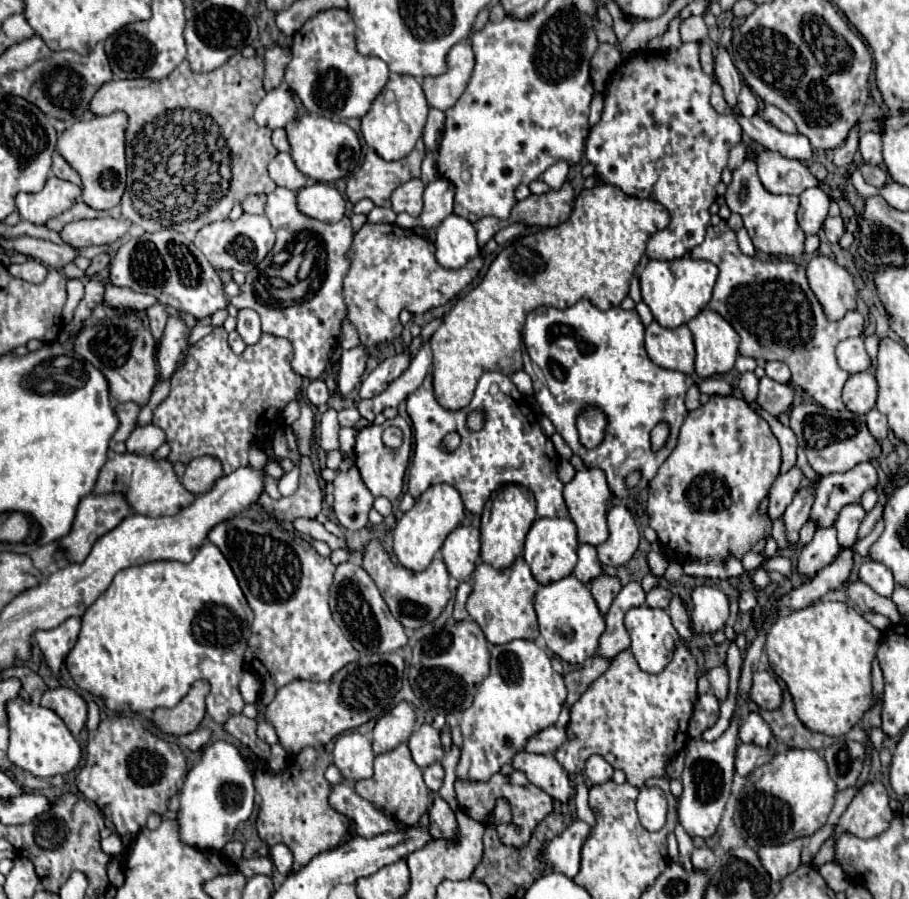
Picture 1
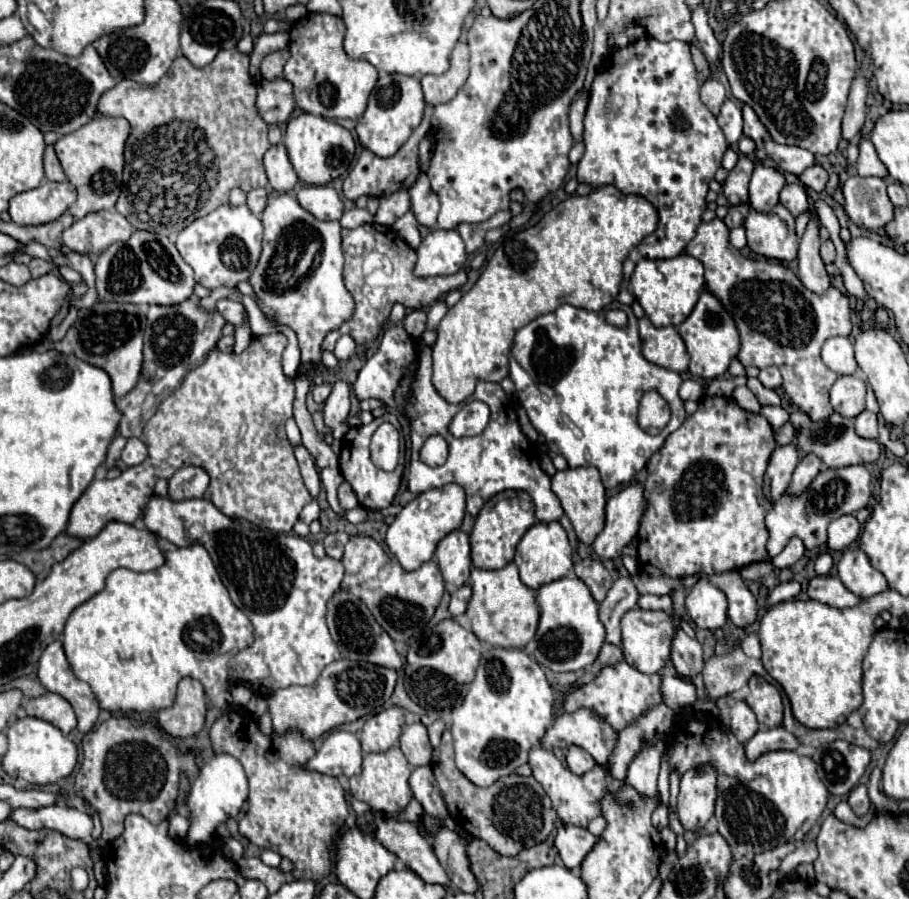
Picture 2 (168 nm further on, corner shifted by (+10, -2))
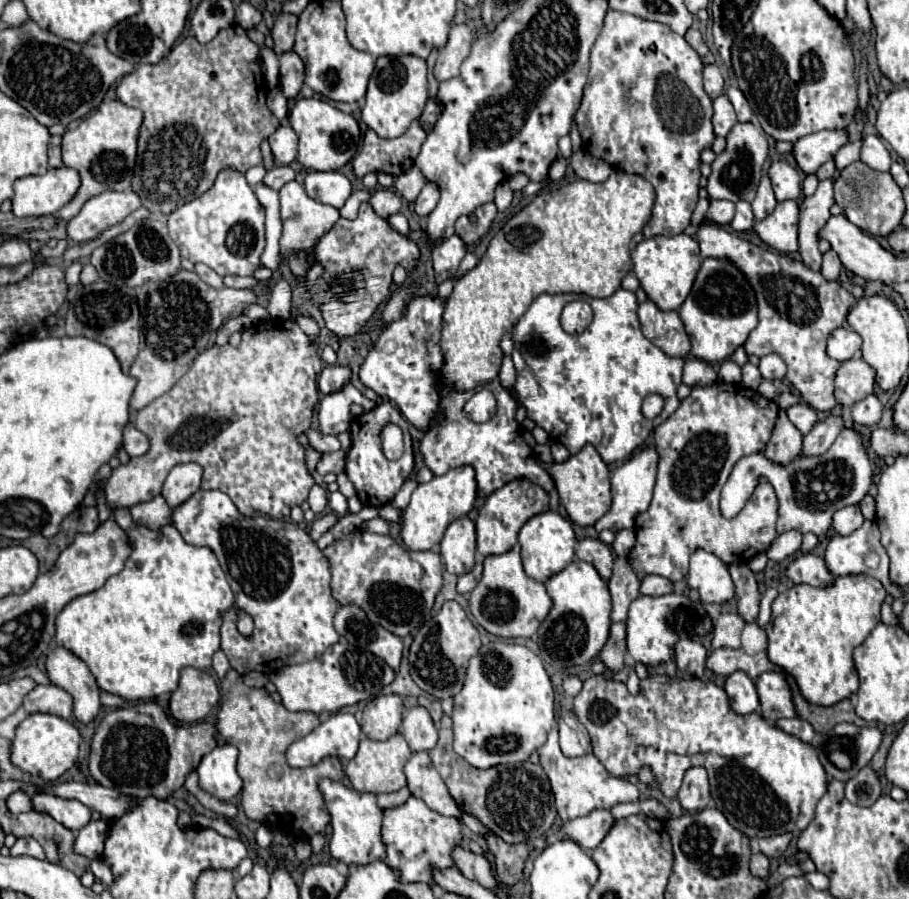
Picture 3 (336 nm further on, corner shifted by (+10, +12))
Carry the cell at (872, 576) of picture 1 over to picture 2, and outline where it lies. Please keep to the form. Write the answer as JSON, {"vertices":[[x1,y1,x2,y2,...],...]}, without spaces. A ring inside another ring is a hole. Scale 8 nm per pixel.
{"vertices":[[844,551,838,561,838,577,854,595,862,599,888,589,884,575,870,565,870,559,862,551]]}

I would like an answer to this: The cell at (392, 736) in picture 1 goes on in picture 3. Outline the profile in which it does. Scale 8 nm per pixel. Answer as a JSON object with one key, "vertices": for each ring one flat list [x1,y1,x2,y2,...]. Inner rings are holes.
{"vertices":[[380,695,364,707,360,727,368,739,386,741,398,733,404,705,398,695]]}

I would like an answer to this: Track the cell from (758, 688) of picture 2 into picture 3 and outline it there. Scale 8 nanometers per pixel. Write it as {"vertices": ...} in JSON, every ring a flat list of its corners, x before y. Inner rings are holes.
{"vertices":[[762,673,756,679,756,689,760,695,760,709,764,719,774,723,782,717,796,717,792,691,782,673]]}

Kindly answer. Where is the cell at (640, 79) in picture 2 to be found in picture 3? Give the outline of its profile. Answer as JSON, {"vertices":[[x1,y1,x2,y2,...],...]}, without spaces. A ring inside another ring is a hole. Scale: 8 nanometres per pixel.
{"vertices":[[608,11,606,13,606,27,602,29,600,37,596,39,594,47,592,47,592,55,590,55,590,73,588,73,588,83,586,83,586,89,584,89,584,97,582,97,582,105,580,109,576,111,576,127,580,131,580,137,582,137,582,145,584,149,592,155,592,157,598,157,598,159,604,159,606,163,610,163,612,167,616,169,622,169,626,173,636,173,636,175,642,175,646,181,652,183,654,191,656,191,656,203,654,203,654,209,652,209,652,217,650,221,646,223,644,227,644,235,646,237,656,237,656,235,666,235,666,237,672,237,672,235,678,235,682,233,688,225,690,225,690,217,692,217,692,211,698,203,698,189,700,189,700,153,704,149,710,149,712,147,712,141,714,141,714,131,712,131,712,99,706,95,704,87,702,87,702,61,698,57,698,53,686,43,686,39,682,35,676,35,668,25,662,25,662,23,656,23,656,21,646,21,646,19,640,19,636,15,630,15,630,13,620,13,620,11]]}

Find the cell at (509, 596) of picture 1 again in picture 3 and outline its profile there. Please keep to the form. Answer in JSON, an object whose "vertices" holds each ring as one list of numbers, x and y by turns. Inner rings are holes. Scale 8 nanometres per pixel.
{"vertices":[[520,547,484,559,482,579,470,593,470,613,488,633,504,639,532,637,538,631,538,625,546,619,546,613,550,613,550,609,552,599,546,593,546,587,524,573]]}

